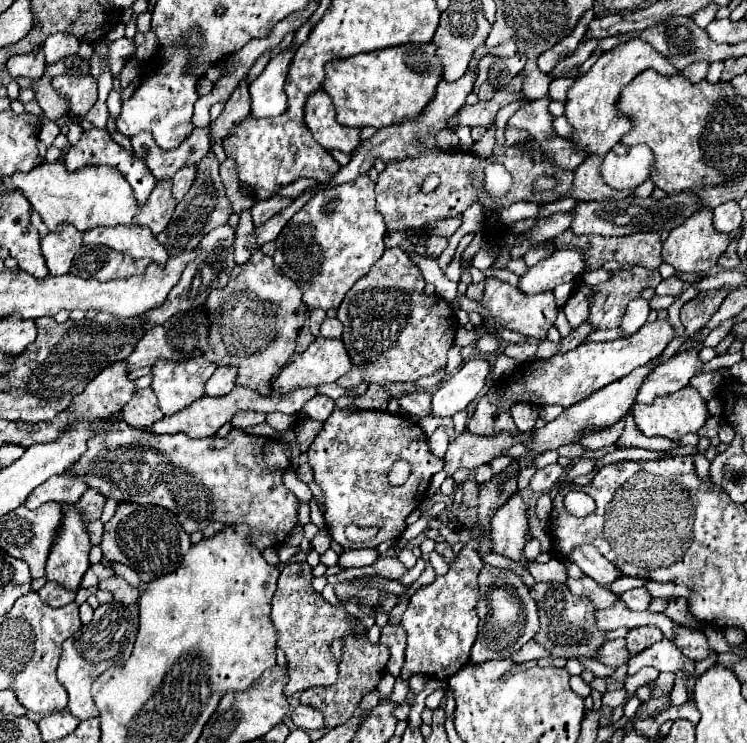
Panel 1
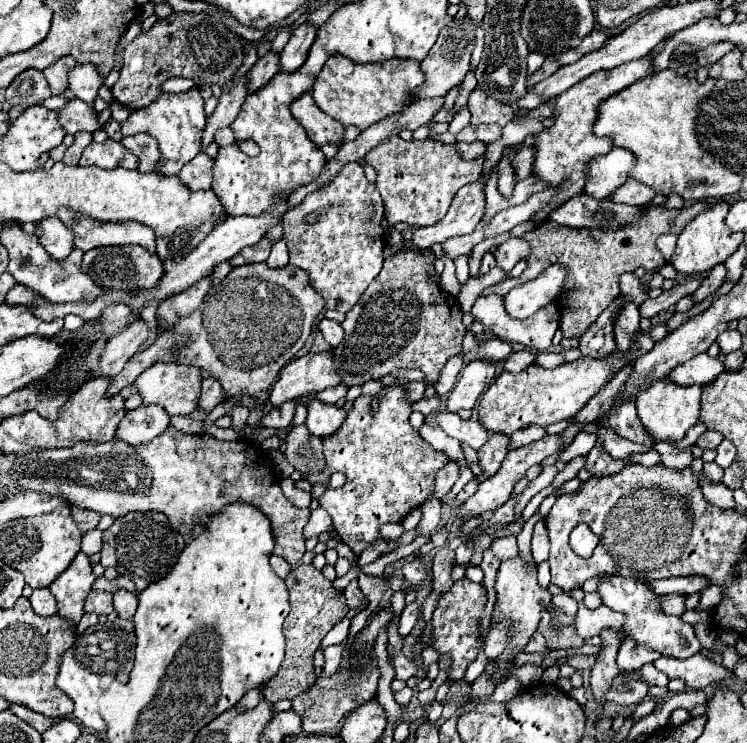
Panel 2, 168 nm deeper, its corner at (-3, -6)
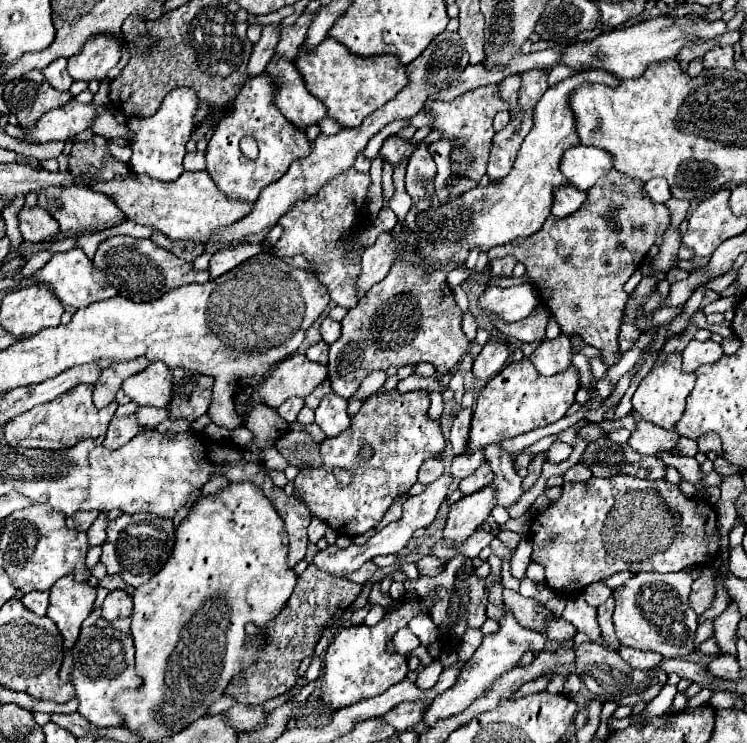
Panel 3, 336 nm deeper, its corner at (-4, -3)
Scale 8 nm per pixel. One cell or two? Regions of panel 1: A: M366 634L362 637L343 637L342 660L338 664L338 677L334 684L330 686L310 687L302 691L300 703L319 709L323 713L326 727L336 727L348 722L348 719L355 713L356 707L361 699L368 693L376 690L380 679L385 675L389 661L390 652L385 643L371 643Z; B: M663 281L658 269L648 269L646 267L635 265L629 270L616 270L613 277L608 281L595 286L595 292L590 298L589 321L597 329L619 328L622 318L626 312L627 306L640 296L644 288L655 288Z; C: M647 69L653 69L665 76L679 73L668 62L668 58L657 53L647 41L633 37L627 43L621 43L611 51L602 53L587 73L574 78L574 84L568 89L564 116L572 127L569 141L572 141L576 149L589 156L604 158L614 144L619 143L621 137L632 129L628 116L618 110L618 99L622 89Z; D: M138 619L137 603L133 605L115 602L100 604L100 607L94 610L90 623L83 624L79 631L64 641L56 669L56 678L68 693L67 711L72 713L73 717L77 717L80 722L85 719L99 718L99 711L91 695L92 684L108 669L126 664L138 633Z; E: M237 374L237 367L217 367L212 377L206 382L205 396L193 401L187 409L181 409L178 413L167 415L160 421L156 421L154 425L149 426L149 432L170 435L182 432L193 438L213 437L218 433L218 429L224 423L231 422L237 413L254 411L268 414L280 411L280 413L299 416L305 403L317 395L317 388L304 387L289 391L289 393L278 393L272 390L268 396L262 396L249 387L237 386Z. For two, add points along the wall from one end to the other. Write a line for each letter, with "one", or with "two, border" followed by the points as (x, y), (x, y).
A: one
B: one
C: one
D: one
E: two, border (236, 386), (220, 396), (205, 395)

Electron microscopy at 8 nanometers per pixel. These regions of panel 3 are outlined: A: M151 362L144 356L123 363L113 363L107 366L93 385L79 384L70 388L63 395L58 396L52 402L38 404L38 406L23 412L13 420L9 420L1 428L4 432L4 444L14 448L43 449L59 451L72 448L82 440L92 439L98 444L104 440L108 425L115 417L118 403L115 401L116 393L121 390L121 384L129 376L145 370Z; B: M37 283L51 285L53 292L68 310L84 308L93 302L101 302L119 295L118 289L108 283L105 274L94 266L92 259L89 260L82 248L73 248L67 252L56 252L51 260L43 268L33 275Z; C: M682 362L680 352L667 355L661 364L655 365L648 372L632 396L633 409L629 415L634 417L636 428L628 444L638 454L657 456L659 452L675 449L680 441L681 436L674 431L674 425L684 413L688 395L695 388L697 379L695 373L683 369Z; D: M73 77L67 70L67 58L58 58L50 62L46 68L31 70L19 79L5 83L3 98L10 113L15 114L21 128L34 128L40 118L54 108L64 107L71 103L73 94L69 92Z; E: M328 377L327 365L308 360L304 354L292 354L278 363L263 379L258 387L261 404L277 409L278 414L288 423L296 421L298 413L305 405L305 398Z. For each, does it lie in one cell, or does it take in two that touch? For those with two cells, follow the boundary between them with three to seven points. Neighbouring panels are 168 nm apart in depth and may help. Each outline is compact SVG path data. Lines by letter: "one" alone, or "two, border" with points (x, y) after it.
A: two, border (93, 385), (91, 390), (92, 400), (98, 408), (103, 407), (112, 400), (114, 401)
B: one
C: two, border (632, 409), (642, 418), (660, 427), (673, 429)
D: two, border (42, 71), (43, 77), (55, 89), (68, 90)
E: two, border (304, 399), (299, 396), (292, 396), (285, 399), (276, 408)

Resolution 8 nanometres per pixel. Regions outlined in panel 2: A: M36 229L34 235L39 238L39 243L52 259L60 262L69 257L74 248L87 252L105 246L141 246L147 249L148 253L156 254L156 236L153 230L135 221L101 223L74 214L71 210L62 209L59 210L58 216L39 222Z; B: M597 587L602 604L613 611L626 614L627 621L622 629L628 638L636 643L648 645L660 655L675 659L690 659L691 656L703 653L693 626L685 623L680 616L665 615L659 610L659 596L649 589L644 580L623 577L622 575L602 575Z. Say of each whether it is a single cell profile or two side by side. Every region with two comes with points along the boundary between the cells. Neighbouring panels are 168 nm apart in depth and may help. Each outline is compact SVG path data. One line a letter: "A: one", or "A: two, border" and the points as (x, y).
A: two, border (58, 216), (74, 233), (74, 247)
B: one

